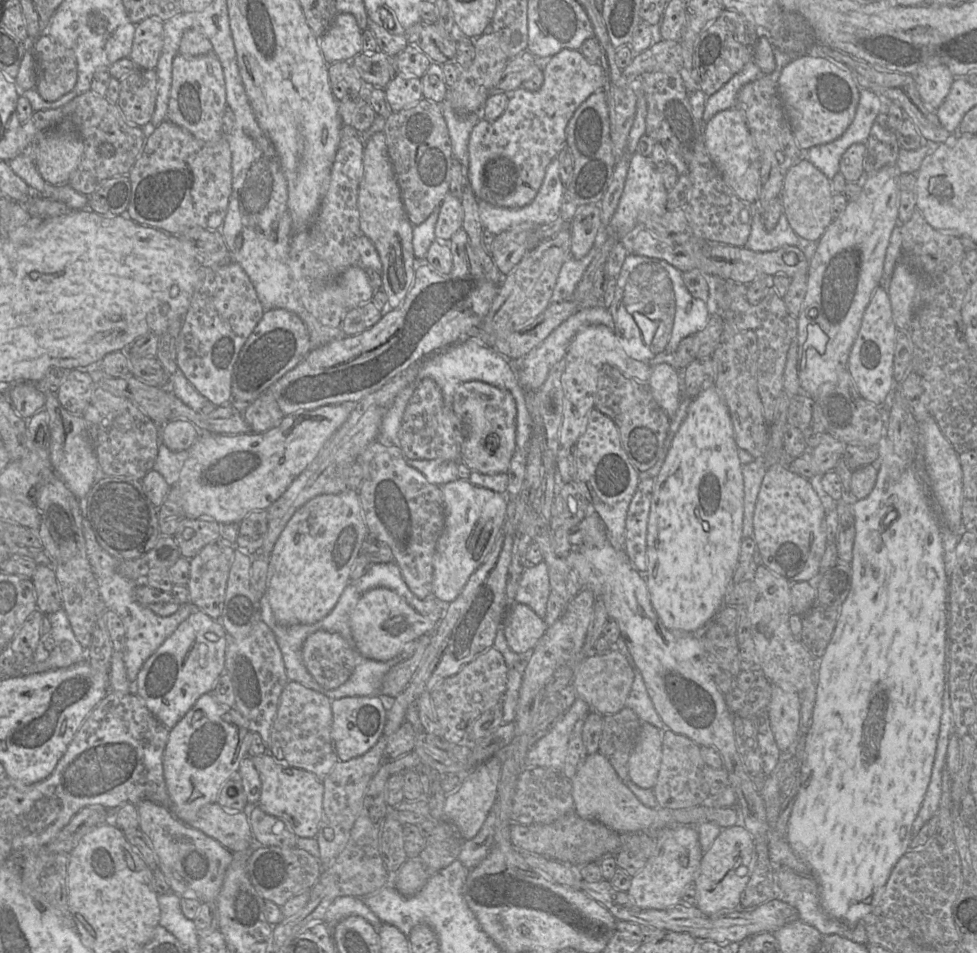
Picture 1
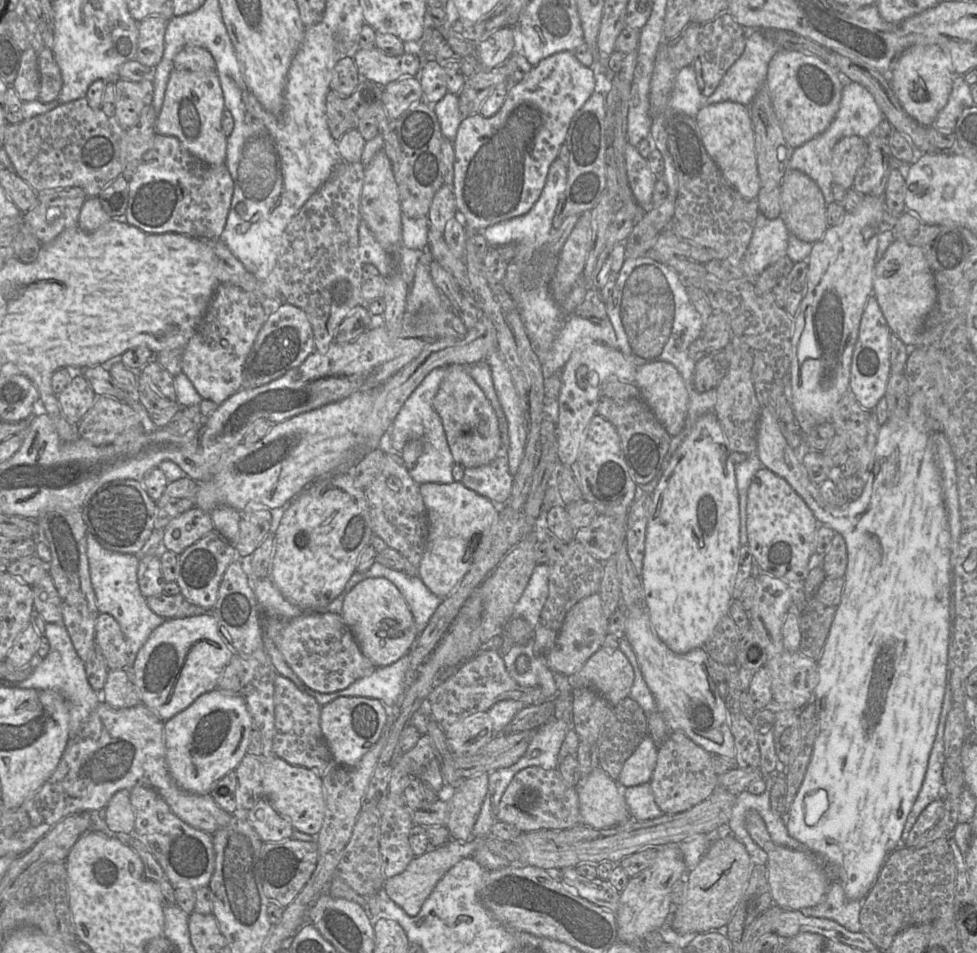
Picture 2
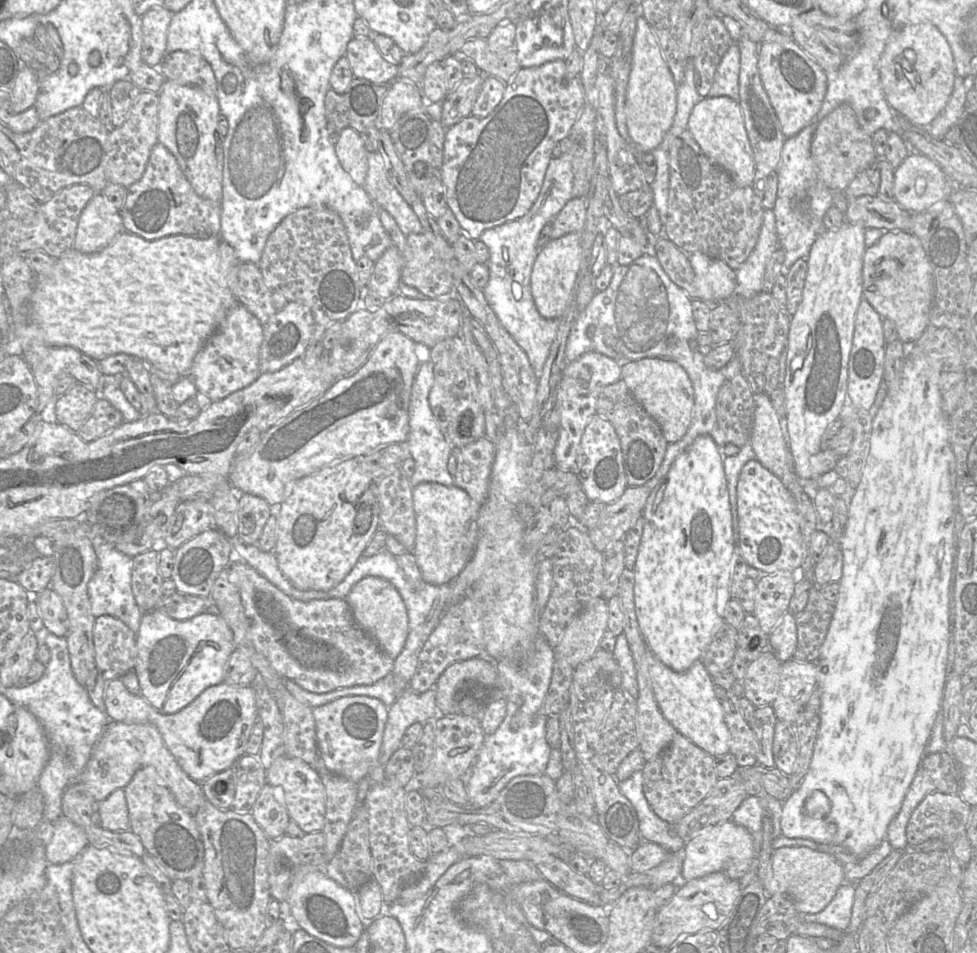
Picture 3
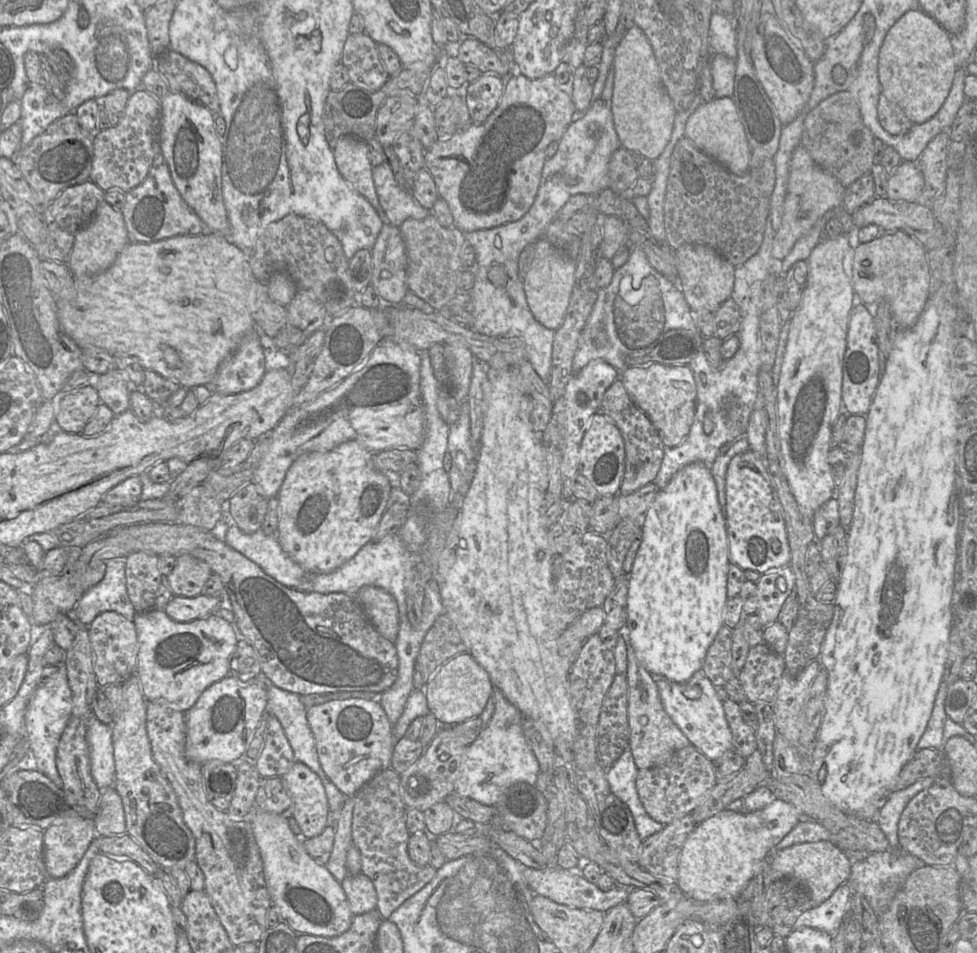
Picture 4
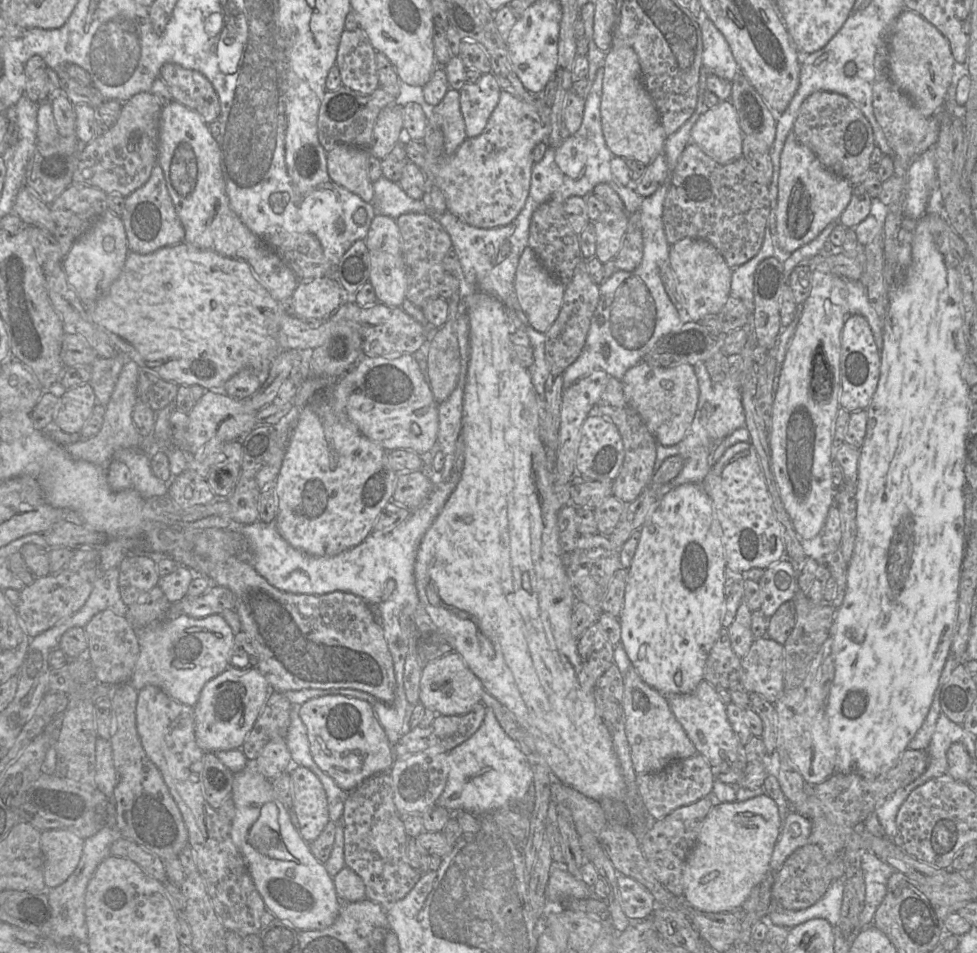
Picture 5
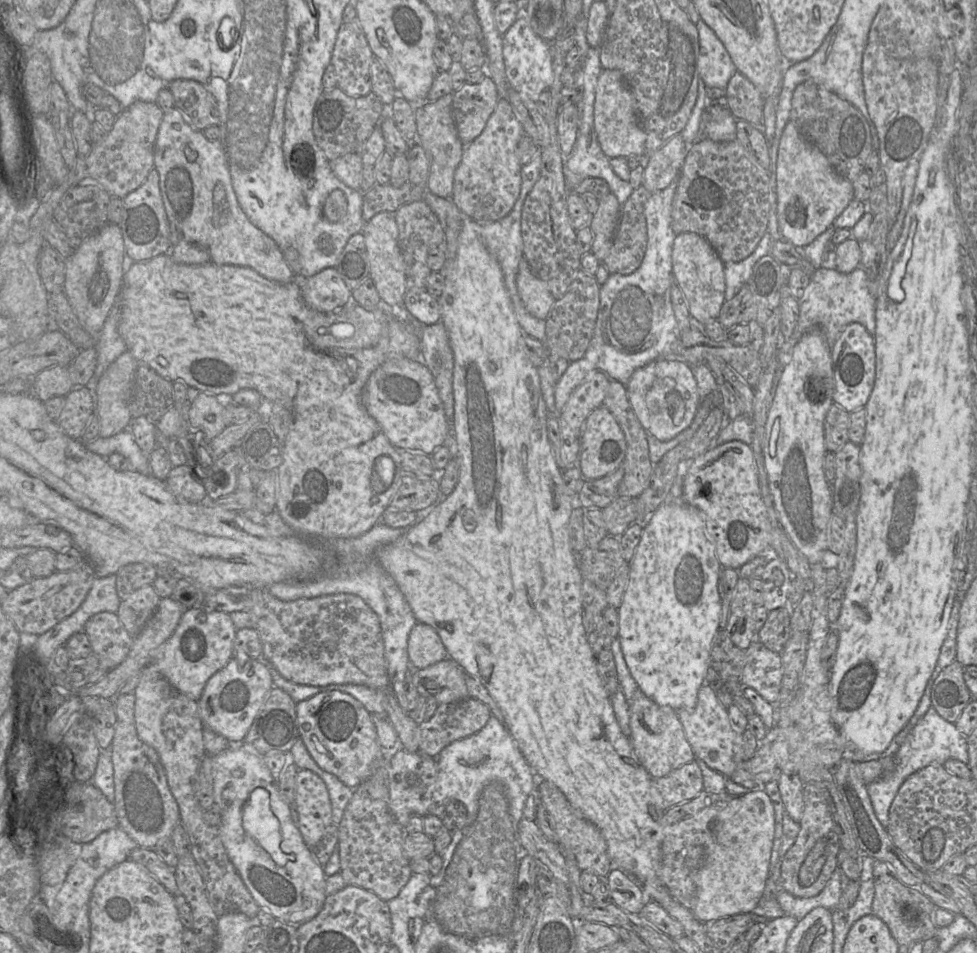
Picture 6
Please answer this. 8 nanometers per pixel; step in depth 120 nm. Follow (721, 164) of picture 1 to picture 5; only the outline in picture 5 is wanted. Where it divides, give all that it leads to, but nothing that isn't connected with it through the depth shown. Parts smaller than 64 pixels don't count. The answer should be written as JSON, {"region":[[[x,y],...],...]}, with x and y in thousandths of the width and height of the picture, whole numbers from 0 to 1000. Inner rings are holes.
{"region":[[[747,105],[720,118],[707,135],[707,149],[737,172],[758,166],[759,146],[754,118]]]}

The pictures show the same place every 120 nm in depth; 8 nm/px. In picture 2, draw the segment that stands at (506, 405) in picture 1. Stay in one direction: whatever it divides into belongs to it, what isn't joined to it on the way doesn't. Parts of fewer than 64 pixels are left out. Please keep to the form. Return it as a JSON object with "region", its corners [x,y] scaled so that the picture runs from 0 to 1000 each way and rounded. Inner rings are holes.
{"region":[[[481,383],[459,384],[442,422],[444,430],[451,439],[464,482],[475,491],[501,487],[509,480],[513,470],[508,433],[493,408],[481,395],[479,384]]]}

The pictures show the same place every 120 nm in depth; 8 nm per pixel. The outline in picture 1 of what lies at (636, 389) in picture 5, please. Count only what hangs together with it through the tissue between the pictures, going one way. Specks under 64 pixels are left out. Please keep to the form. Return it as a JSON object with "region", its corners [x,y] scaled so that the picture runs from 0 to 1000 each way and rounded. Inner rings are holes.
{"region":[[[678,381],[667,385],[662,405],[670,422],[688,440],[697,422],[697,390]]]}

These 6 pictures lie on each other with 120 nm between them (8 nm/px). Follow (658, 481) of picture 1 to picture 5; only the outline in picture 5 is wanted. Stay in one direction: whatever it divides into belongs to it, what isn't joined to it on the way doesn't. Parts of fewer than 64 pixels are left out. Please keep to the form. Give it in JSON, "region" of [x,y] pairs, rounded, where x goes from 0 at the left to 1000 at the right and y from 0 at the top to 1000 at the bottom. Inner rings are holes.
{"region":[[[703,507],[681,517],[656,554],[657,561],[643,597],[634,647],[636,674],[657,714],[679,729],[708,727],[721,714],[726,684],[739,659],[743,589],[739,555],[718,508]]]}

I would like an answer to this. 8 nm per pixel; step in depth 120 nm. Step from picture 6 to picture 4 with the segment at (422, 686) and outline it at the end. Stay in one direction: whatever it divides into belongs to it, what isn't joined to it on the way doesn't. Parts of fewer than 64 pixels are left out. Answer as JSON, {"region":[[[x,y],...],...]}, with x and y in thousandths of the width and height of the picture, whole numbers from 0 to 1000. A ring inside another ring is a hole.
{"region":[[[475,684],[455,695],[436,717],[434,725],[439,747],[445,750],[450,762],[463,762],[479,754],[489,752],[495,745],[499,733],[505,729],[505,719],[498,704],[480,684]]]}

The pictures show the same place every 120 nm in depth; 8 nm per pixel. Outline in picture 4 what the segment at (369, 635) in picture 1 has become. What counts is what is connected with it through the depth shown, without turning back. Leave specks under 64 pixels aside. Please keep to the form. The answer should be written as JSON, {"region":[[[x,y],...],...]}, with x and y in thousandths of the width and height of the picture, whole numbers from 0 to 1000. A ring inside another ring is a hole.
{"region":[[[375,614],[364,624],[377,650],[395,671],[404,675],[408,664],[408,640],[404,627],[395,619]]]}

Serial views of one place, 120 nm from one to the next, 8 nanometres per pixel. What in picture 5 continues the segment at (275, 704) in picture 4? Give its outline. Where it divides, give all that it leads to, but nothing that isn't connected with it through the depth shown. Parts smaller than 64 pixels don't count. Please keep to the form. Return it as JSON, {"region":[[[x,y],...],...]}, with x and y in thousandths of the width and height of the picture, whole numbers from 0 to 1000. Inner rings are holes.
{"region":[[[304,742],[298,747],[293,781],[298,790],[299,804],[311,804],[320,811],[329,808],[319,794],[314,764],[306,751]]]}

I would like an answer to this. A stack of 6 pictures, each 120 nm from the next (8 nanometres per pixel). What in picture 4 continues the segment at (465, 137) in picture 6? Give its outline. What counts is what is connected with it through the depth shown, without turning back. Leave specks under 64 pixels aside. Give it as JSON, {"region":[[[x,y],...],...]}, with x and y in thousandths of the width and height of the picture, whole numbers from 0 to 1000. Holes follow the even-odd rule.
{"region":[[[493,78],[486,86],[477,88],[475,92],[475,104],[484,129],[495,129],[508,114],[514,103],[518,83],[509,78]]]}

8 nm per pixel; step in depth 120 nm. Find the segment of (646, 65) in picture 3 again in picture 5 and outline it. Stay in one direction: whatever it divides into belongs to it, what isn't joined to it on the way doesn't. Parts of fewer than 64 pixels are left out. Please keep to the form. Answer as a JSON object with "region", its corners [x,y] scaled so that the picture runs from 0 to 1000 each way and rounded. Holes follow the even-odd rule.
{"region":[[[644,48],[624,50],[620,55],[617,71],[614,120],[620,153],[627,164],[648,166],[662,174],[680,158],[683,142],[657,86],[653,59]]]}

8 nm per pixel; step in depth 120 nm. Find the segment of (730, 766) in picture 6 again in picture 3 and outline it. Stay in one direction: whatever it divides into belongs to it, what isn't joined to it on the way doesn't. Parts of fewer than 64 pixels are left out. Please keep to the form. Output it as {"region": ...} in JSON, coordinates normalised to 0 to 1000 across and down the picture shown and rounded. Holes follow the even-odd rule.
{"region":[[[662,679],[661,690],[667,725],[680,753],[700,773],[729,794],[746,789],[746,766],[740,743],[731,727],[731,716],[718,693],[694,706],[679,697]]]}

